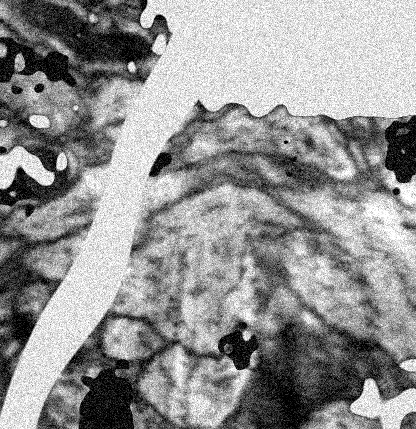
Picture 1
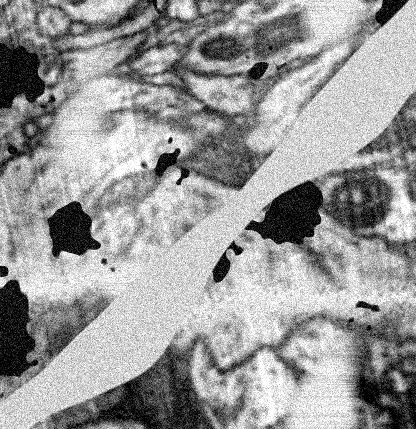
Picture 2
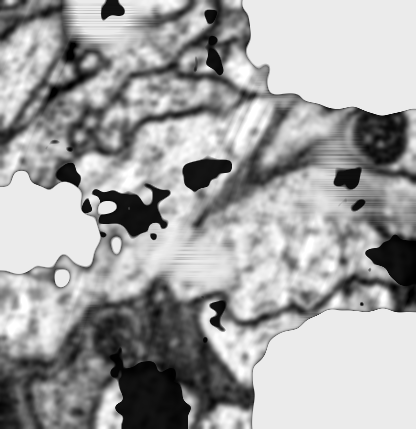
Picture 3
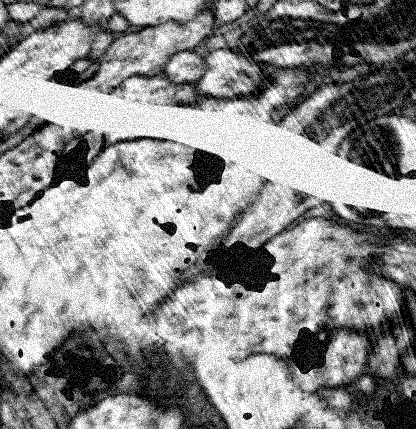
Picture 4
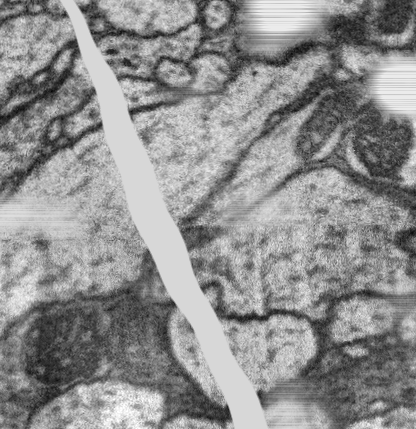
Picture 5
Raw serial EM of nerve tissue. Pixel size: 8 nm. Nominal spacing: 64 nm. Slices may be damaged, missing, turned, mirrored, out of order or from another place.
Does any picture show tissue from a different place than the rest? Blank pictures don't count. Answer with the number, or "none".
none

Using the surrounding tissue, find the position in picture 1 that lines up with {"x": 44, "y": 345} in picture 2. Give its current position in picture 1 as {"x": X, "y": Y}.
{"x": 390, "y": 372}

